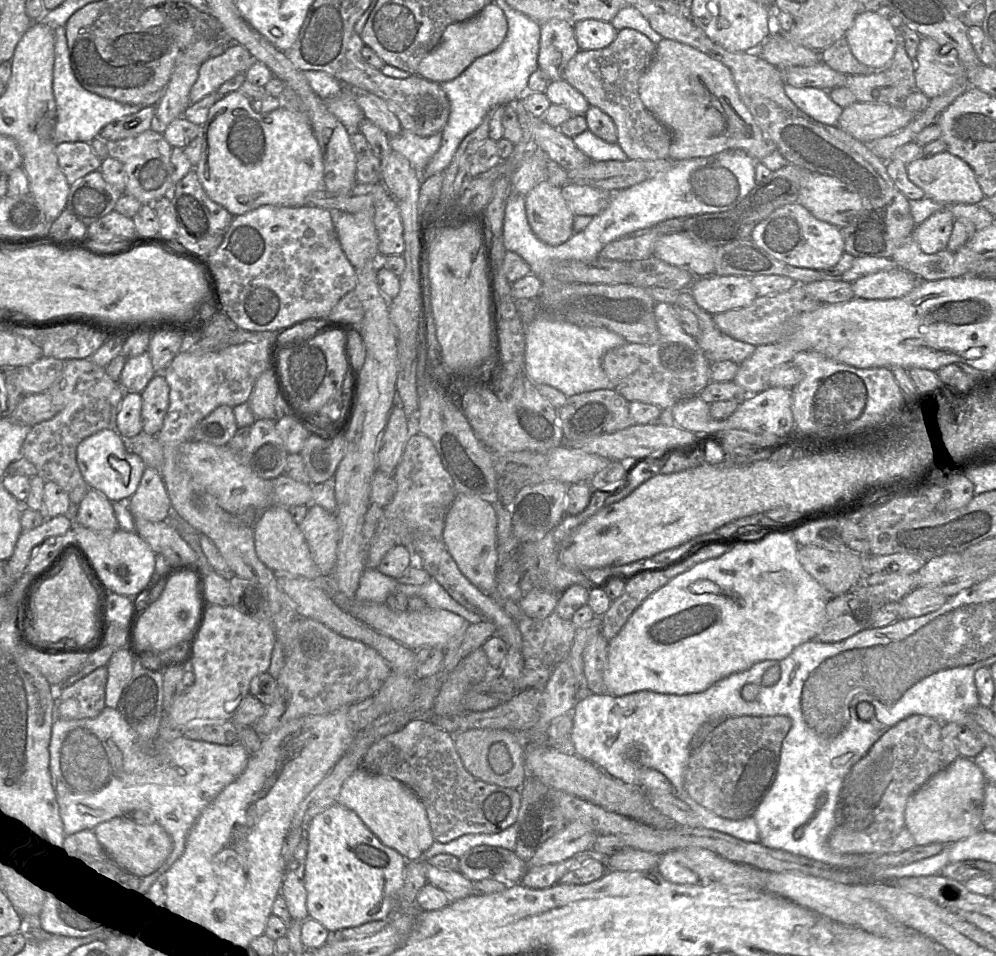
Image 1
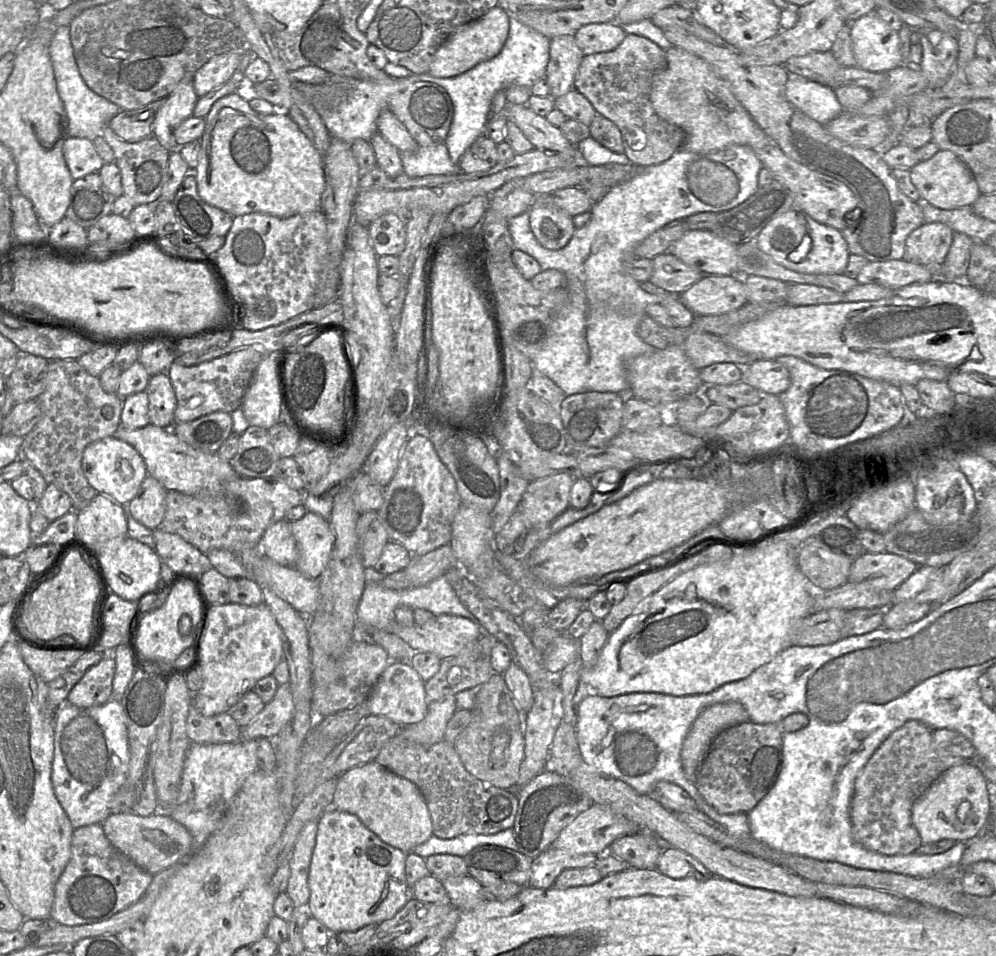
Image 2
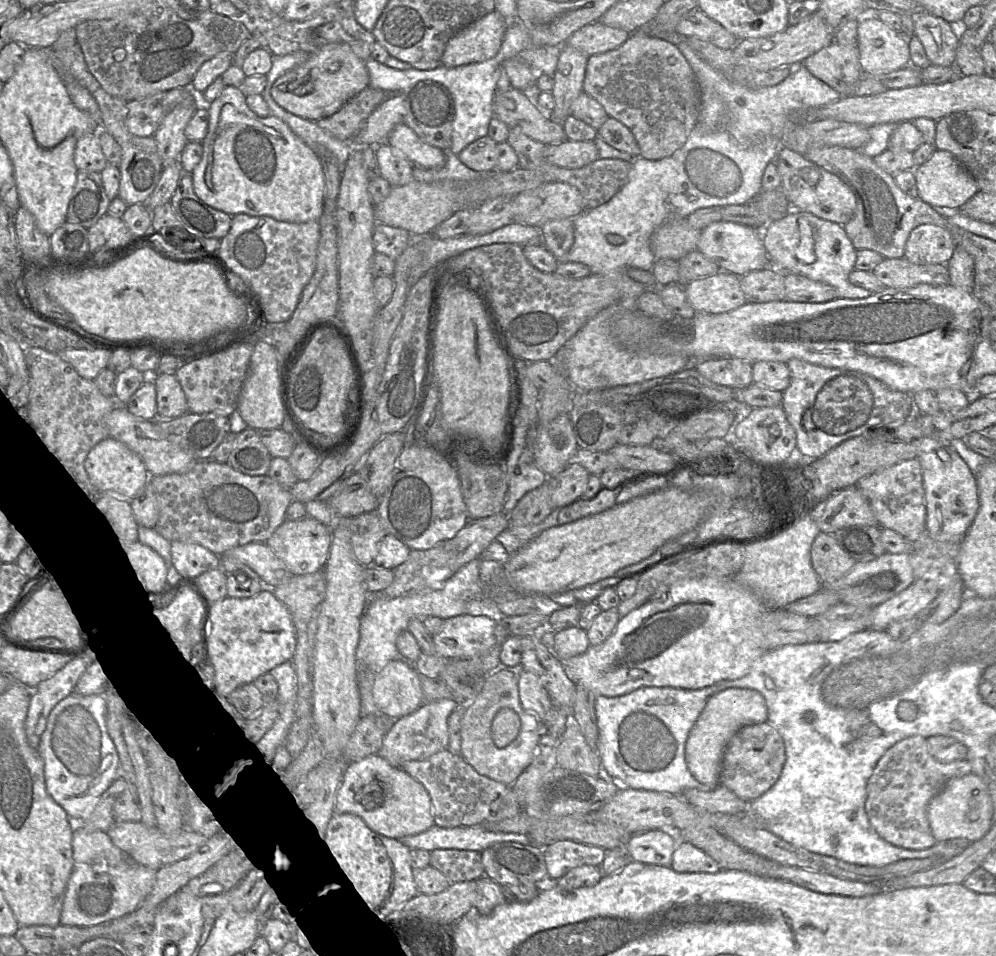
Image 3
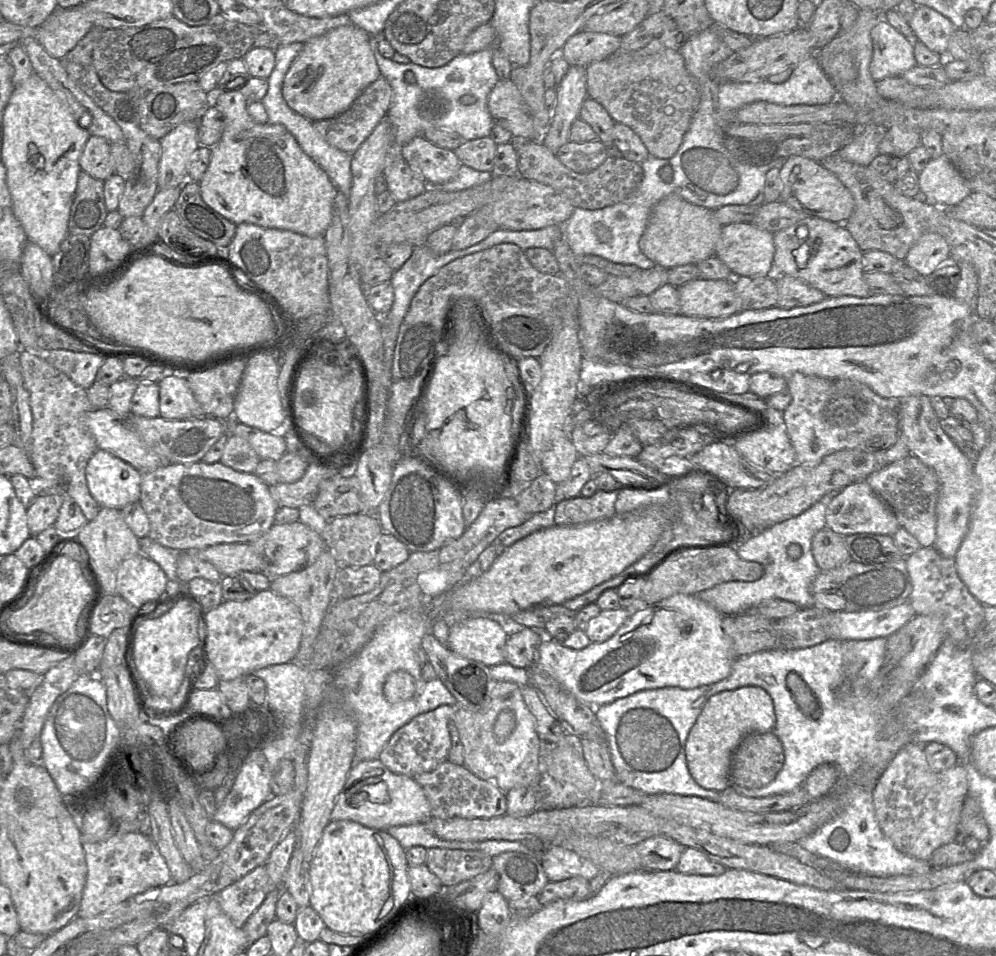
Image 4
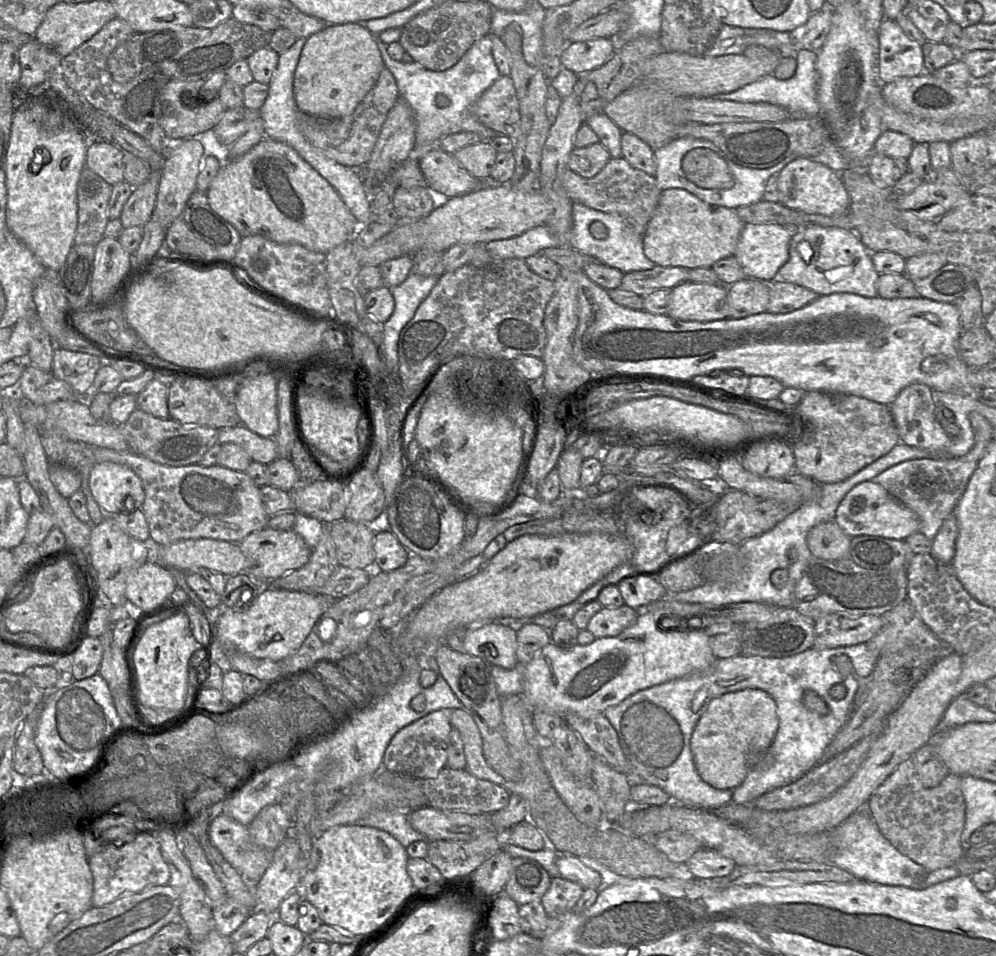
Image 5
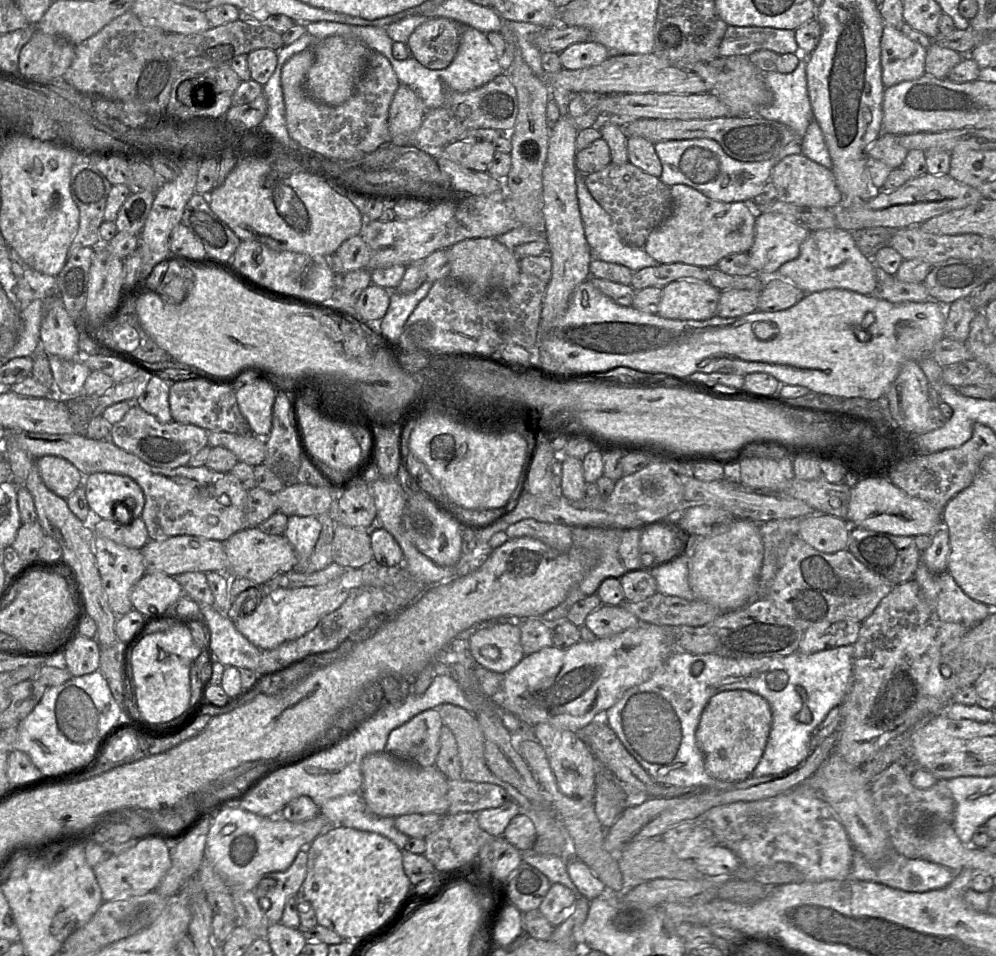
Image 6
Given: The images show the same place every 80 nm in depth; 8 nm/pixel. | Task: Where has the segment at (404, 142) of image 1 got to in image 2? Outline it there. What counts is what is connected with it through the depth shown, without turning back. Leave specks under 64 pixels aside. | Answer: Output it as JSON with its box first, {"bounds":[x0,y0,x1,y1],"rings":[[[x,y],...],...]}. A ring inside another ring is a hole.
{"bounds":[399,143,461,177],"rings":[[[445,143],[419,146],[415,152],[399,151],[404,174],[410,177],[461,173],[459,164],[450,159]]]}

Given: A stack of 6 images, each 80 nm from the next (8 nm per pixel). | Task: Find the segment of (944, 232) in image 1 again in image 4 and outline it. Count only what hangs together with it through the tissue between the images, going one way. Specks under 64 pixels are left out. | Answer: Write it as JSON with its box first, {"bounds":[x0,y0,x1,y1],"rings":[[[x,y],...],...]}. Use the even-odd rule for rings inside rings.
{"bounds":[904,233,951,275],"rings":[[[937,233],[922,235],[909,250],[904,262],[921,275],[930,275],[951,260],[946,240]]]}

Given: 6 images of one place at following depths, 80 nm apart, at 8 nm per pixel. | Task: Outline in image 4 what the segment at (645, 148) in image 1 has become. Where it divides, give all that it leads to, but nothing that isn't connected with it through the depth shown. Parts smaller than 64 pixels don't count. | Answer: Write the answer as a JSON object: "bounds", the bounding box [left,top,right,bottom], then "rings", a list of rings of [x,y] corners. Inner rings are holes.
{"bounds":[586,49,700,159],"rings":[[[618,49],[608,58],[587,66],[586,74],[588,95],[607,110],[615,123],[631,128],[640,137],[650,156],[668,159],[677,152],[700,103],[699,86],[687,70],[679,50],[666,49],[653,55],[639,56]]]}

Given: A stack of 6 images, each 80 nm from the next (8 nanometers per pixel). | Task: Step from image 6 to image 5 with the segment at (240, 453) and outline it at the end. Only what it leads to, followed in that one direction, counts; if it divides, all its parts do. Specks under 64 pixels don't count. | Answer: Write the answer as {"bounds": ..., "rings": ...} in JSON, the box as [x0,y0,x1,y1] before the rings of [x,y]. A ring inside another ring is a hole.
{"bounds":[218,424,278,465],"rings":[[[239,424],[218,430],[219,444],[234,443],[249,455],[252,461],[268,465],[278,459],[278,448],[273,438],[265,438]]]}

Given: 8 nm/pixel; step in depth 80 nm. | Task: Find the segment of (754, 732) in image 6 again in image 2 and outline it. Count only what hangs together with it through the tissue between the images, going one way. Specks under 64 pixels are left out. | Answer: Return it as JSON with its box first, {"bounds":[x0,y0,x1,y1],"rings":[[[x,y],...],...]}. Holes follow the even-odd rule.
{"bounds":[681,702,749,784],"rings":[[[738,702],[715,704],[700,713],[681,750],[682,766],[691,783],[695,784],[698,769],[716,736],[733,725],[749,720],[746,708]]]}

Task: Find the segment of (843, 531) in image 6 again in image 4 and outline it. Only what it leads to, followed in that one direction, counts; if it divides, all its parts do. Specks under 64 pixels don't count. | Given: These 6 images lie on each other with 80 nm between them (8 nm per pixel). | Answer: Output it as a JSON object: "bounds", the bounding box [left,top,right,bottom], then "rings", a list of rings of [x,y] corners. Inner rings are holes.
{"bounds":[812,527,851,571],"rings":[[[824,527],[814,535],[812,553],[820,571],[836,569],[851,559],[844,536],[828,527]]]}

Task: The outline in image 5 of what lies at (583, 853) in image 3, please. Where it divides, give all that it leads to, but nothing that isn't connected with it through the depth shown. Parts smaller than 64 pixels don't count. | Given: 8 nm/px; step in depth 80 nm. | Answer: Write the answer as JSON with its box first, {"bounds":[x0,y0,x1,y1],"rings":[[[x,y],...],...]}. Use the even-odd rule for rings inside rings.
{"bounds":[556,854,604,889],"rings":[[[559,854],[556,860],[559,877],[578,883],[584,889],[600,889],[604,885],[601,874],[586,866],[575,855]]]}

